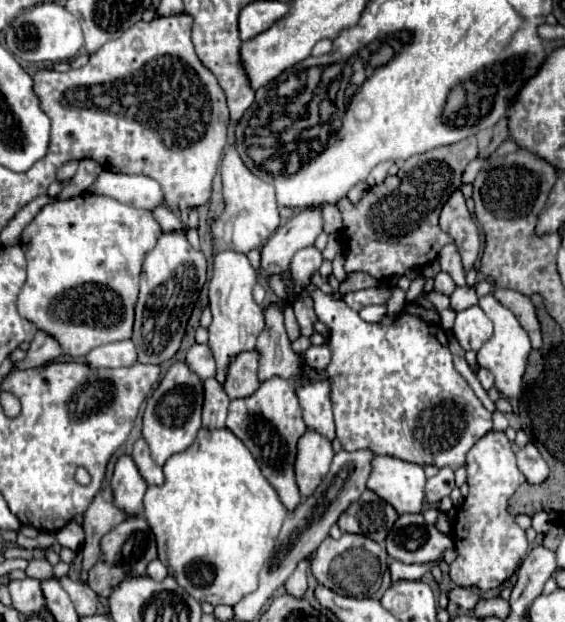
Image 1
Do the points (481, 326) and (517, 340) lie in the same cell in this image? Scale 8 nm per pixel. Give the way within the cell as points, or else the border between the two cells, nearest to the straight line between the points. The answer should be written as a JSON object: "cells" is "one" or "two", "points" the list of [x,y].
{"cells":"two","points":[[477,352],[494,333],[494,323],[486,316],[485,311],[478,304]]}

